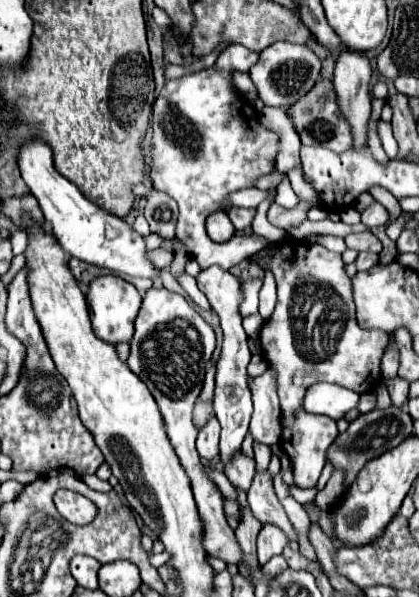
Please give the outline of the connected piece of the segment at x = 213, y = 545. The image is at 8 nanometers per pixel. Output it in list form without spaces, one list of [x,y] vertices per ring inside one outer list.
[[[148,289],[142,309],[136,317],[136,331],[130,341],[130,357],[128,367],[146,383],[152,397],[156,399],[160,413],[166,421],[166,433],[176,449],[176,455],[180,459],[180,465],[184,467],[196,505],[202,513],[202,521],[206,523],[206,551],[212,557],[220,557],[226,563],[238,565],[238,543],[234,539],[234,531],[226,523],[224,515],[224,497],[218,489],[218,485],[208,477],[204,471],[202,459],[196,451],[196,427],[192,423],[192,407],[198,399],[202,385],[204,385],[204,373],[206,363],[212,357],[214,351],[214,331],[212,327],[198,315],[194,307],[188,305],[188,301],[182,295],[176,295],[168,289]]]

